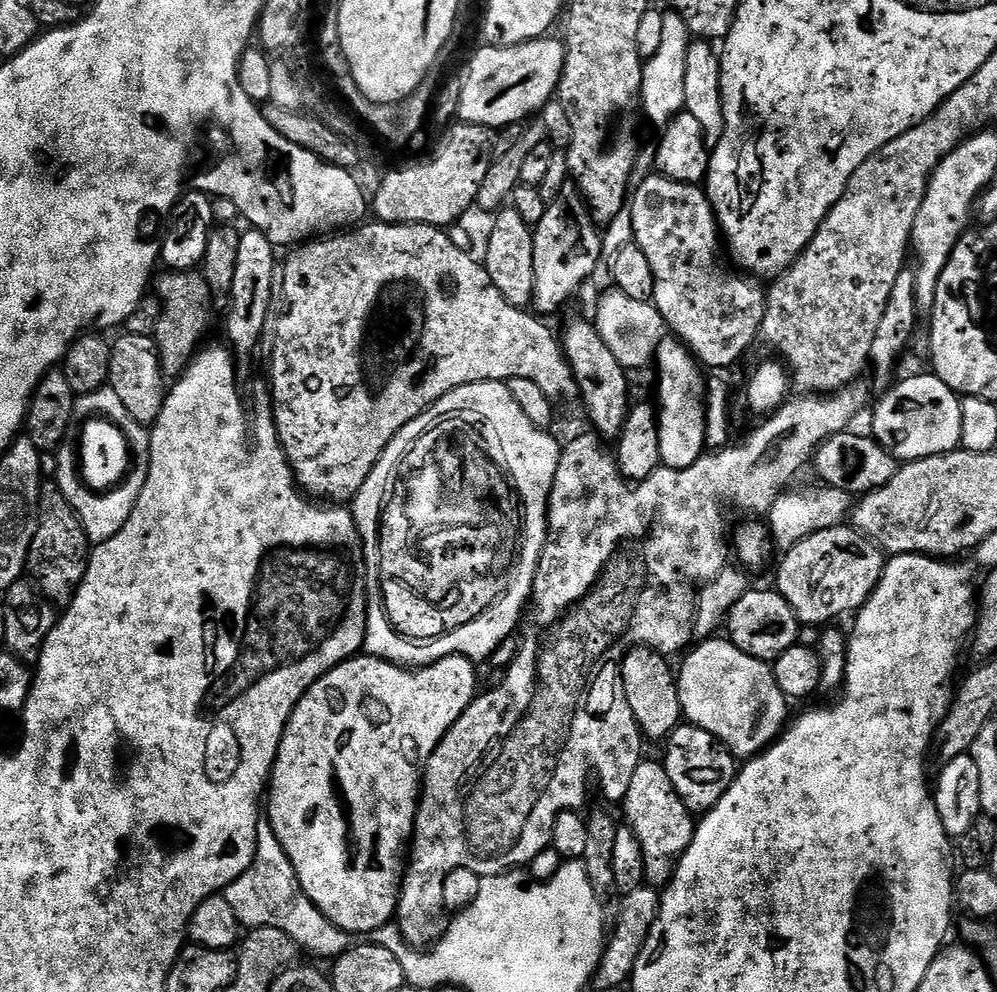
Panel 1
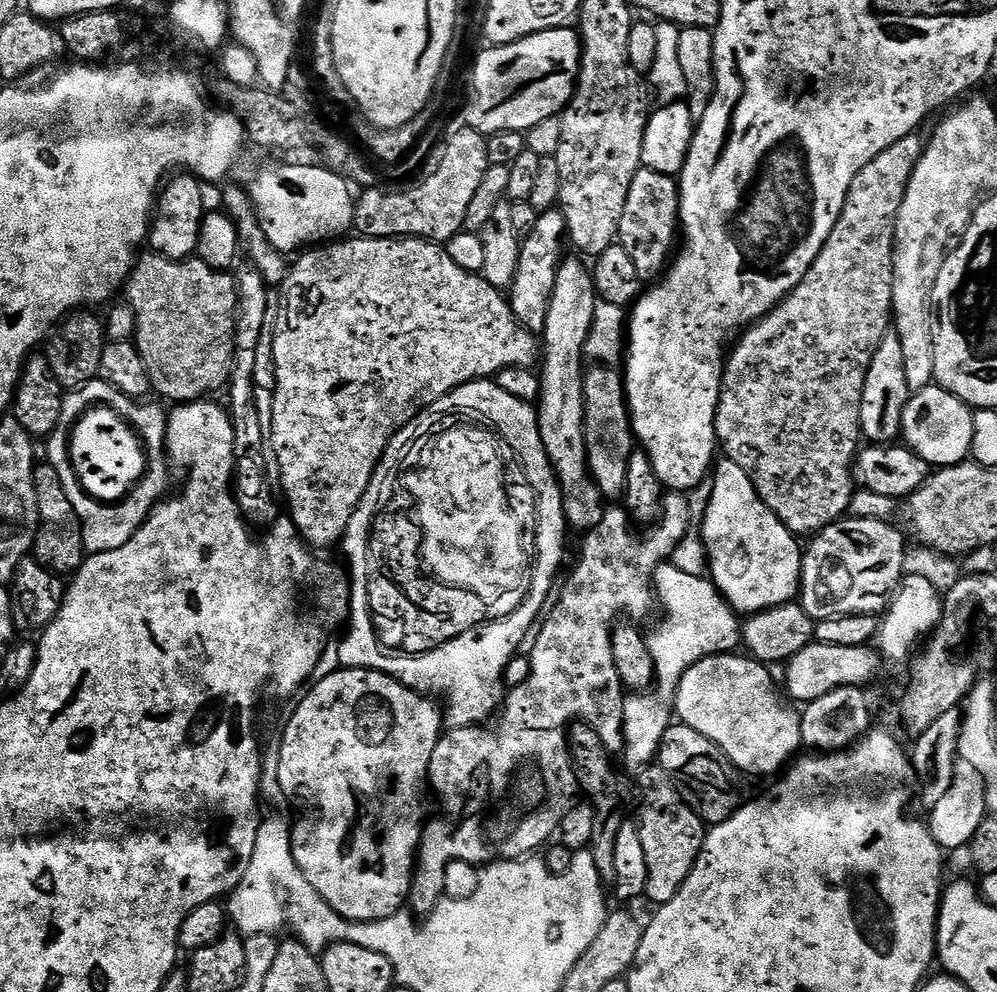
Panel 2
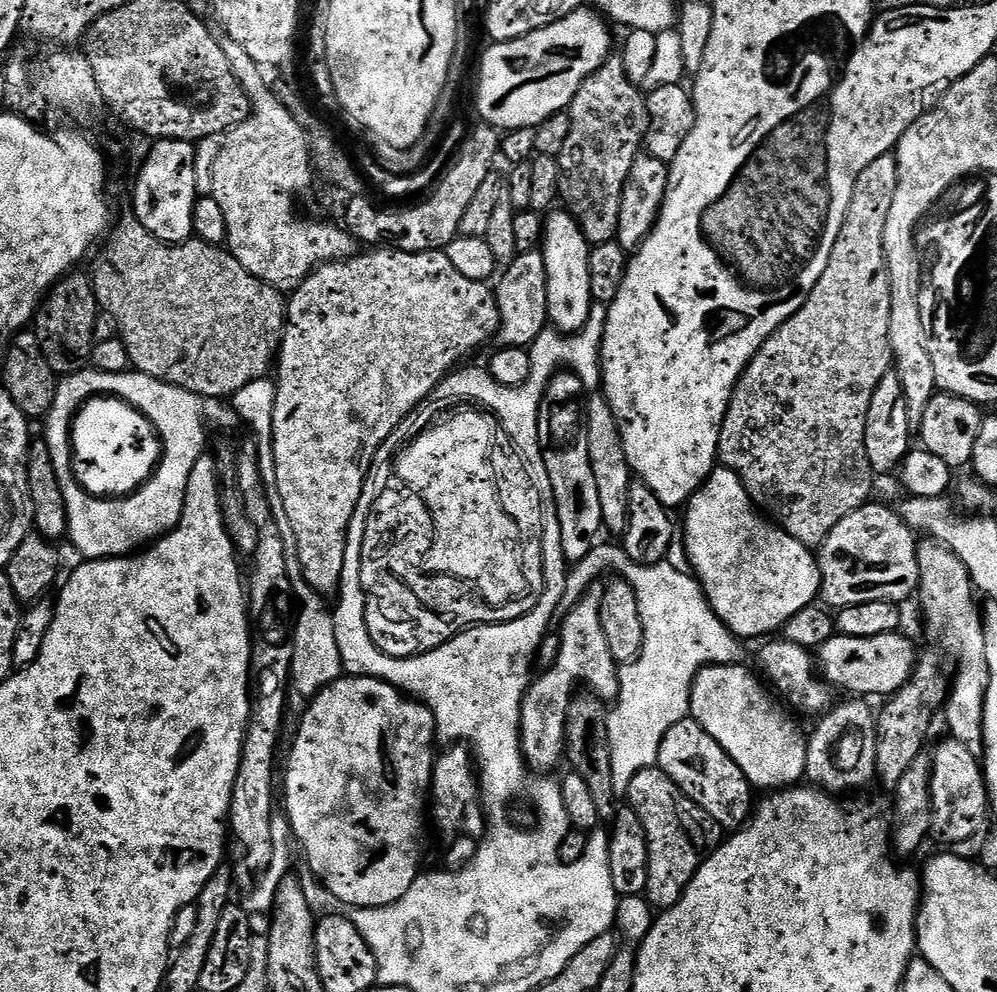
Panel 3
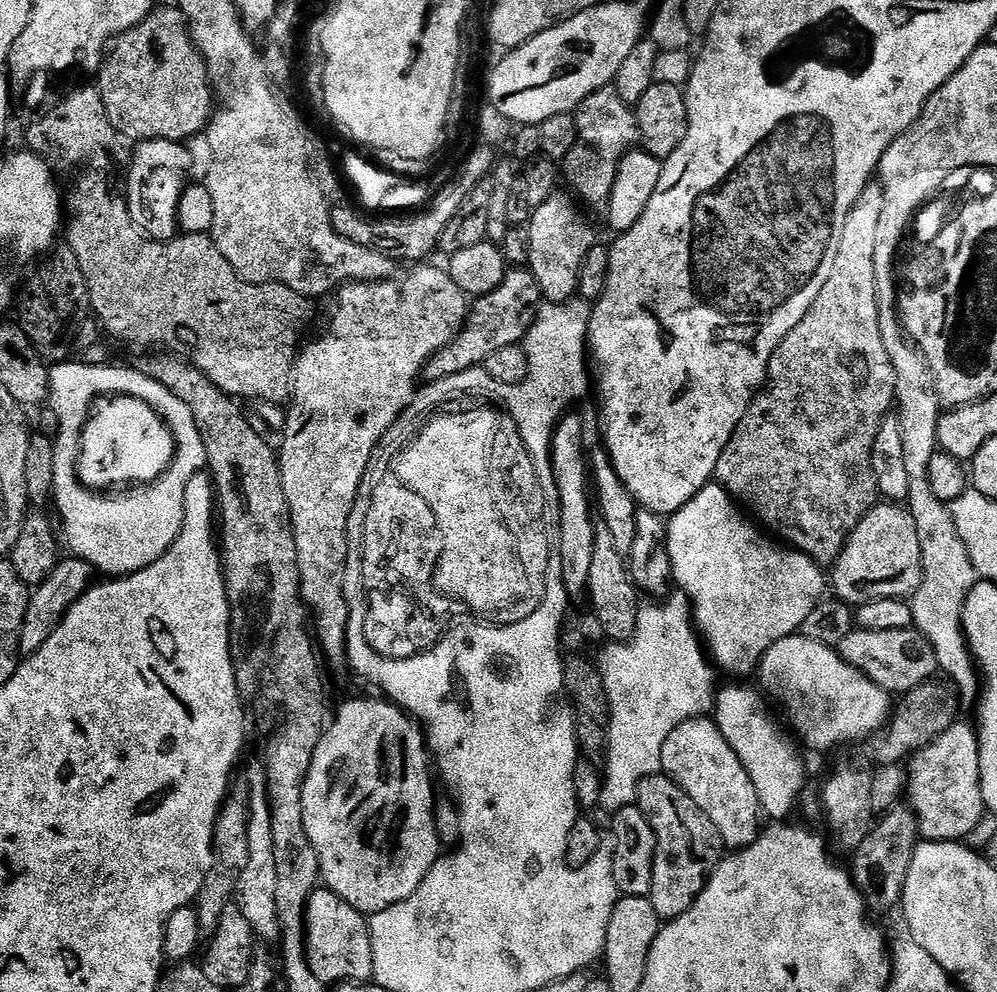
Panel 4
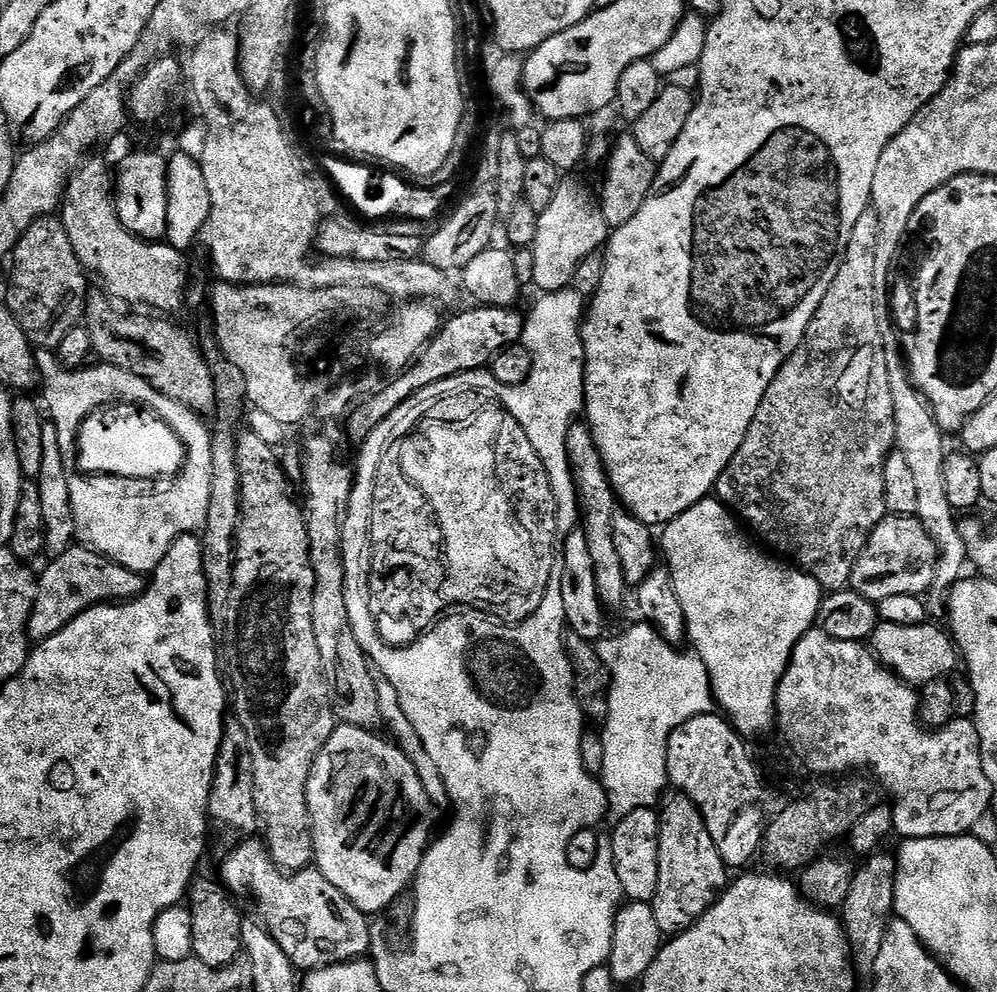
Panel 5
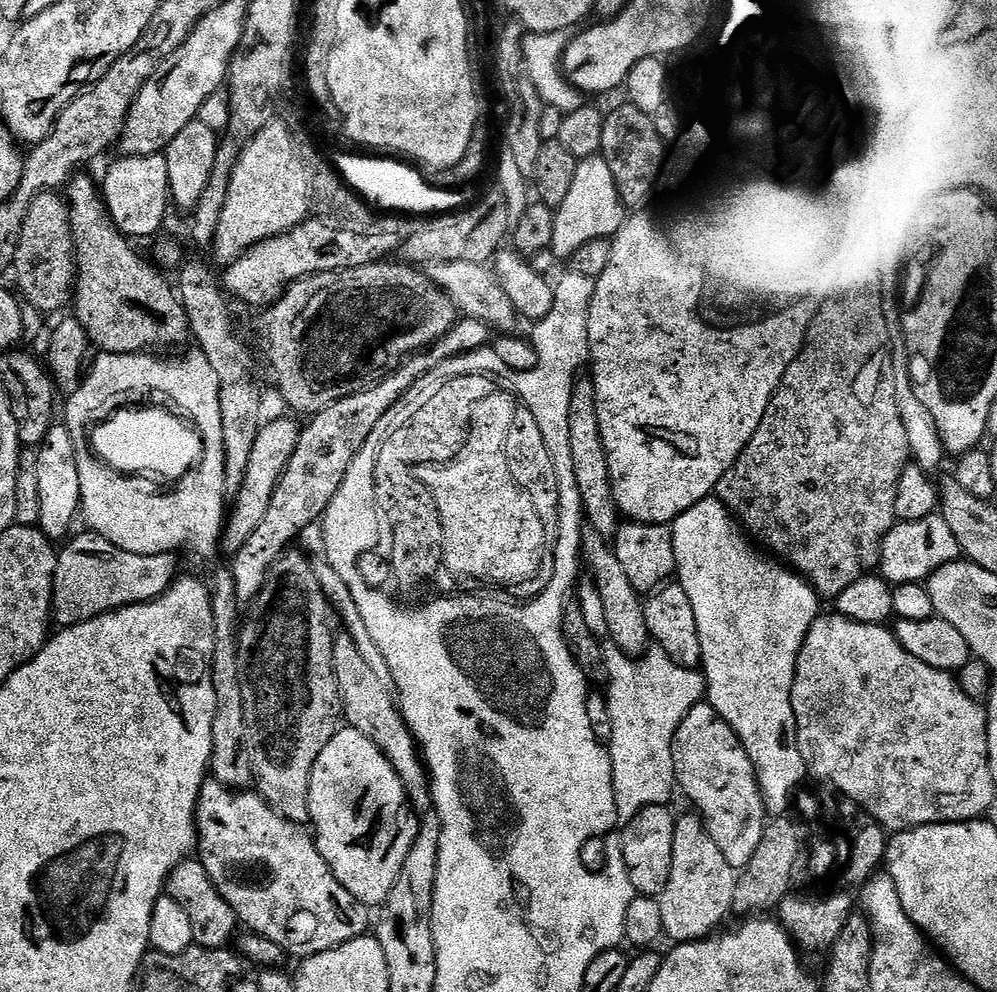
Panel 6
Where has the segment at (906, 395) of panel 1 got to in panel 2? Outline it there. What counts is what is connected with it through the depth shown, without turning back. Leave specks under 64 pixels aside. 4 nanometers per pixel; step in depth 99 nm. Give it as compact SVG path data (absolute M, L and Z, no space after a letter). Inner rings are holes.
M929 386L923 388L920 392L912 392L908 398L908 405L904 411L904 417L902 418L902 440L907 447L911 448L913 452L917 452L920 457L926 461L930 466L935 466L937 469L948 468L951 464L963 464L969 459L970 453L972 451L972 438L974 436L974 424L972 422L973 409L967 404L963 404L960 399L954 394L950 394L945 390L945 388L939 386Z

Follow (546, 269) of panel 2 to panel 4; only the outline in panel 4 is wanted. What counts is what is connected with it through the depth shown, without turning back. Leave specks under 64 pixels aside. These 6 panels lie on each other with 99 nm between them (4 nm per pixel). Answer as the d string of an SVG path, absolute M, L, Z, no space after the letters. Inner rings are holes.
M513 267L508 270L501 285L492 293L477 296L471 301L468 318L464 321L460 333L429 358L422 373L423 379L433 384L442 378L454 378L454 374L462 374L462 370L484 365L486 358L490 358L494 350L521 343L541 307L540 287L532 271L527 267Z

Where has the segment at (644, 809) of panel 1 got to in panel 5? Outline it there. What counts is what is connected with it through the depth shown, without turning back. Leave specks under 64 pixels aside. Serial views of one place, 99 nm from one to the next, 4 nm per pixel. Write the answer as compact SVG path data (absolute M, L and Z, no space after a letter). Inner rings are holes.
M665 795L658 811L658 890L650 903L659 930L665 937L671 938L698 923L702 914L706 914L706 910L710 910L710 906L720 899L724 889L729 887L730 869L724 863L722 854L718 854L718 846L714 846L714 838L710 838L710 830L689 796Z

